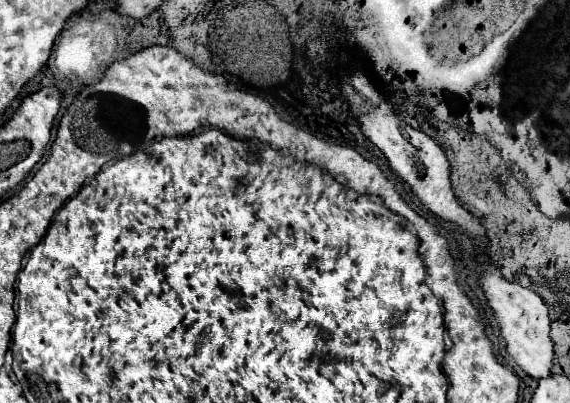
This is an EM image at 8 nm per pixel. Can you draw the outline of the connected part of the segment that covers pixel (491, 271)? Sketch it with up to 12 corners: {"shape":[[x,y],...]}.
{"shape":[[484,265],[482,289],[506,351],[536,379],[552,375],[544,301]]}

